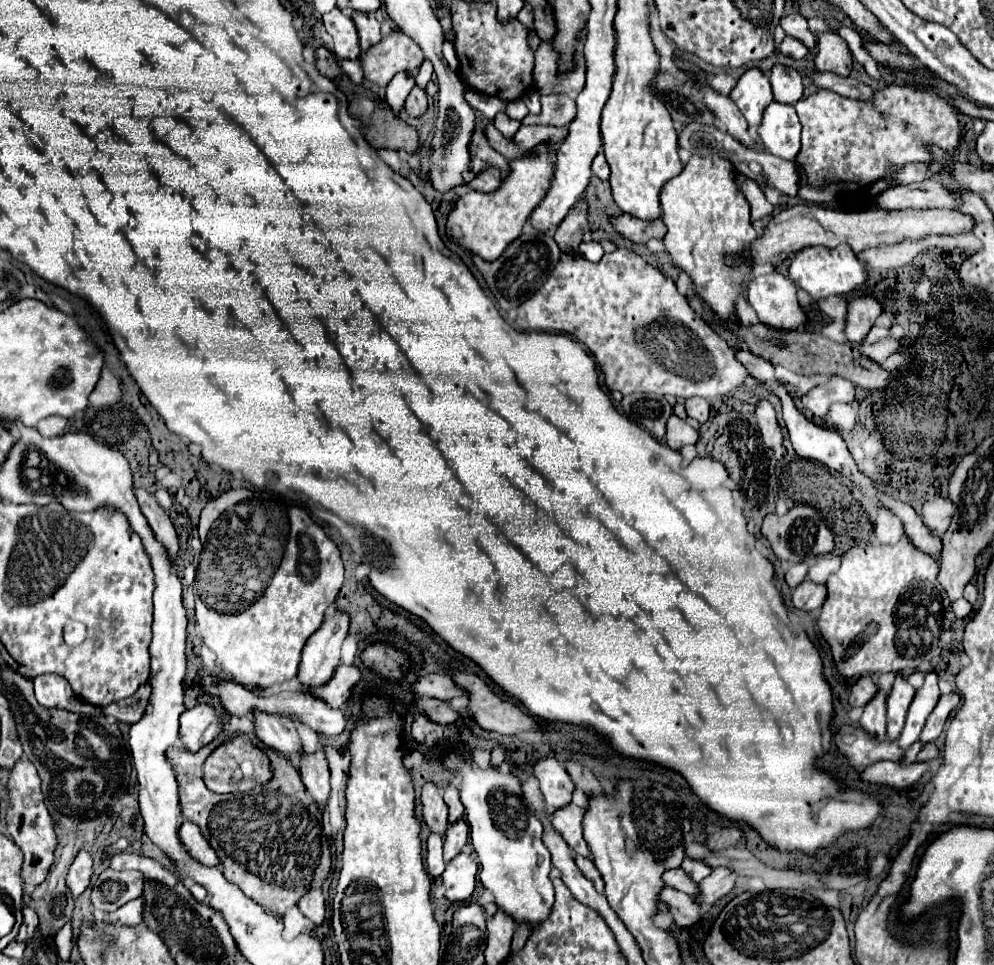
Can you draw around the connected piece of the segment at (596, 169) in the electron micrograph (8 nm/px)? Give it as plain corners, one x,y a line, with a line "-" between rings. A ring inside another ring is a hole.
602,153
596,155
596,159
594,159
594,163
592,163
592,173
594,173
598,179
602,179
602,181
608,181
608,179
610,179
610,167
608,167
606,157
604,157

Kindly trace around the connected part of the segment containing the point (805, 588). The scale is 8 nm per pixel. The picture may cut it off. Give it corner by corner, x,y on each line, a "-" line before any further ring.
804,581
804,583
800,583
794,589
792,603
794,603
794,607
804,609
804,611
810,613
811,617
816,620
821,612
822,605
824,605
824,601
826,601
826,595
828,595
826,585
816,585
812,581

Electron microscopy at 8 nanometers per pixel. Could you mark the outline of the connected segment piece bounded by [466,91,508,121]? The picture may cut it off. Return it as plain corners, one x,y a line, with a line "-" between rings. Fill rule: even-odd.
472,91
466,93
466,99
468,99
468,103
470,103
474,109
478,109
478,111
480,111
484,117
488,117
490,121
494,119
494,115
496,115
498,111
506,111
506,105
508,105
508,101
504,101
504,99
500,99
500,97
482,99
480,95
476,95
476,93
472,93

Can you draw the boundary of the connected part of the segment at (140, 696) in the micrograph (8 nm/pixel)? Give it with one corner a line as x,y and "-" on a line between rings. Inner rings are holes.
146,681
138,687
138,691
126,699
120,699
116,703
110,703
108,707
104,707
104,715
106,717
114,717
116,721
124,721
124,723
136,723
144,717
148,699
152,695
152,683

